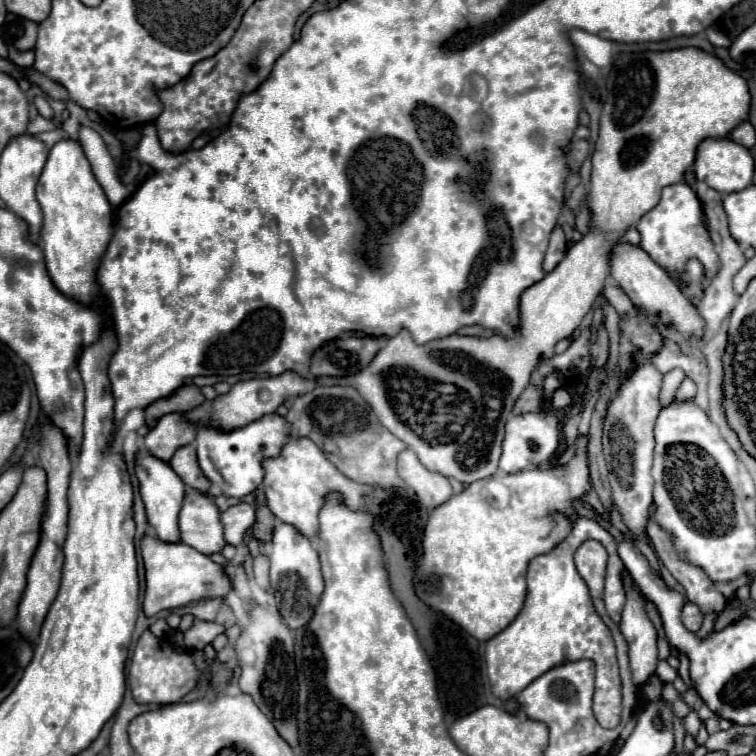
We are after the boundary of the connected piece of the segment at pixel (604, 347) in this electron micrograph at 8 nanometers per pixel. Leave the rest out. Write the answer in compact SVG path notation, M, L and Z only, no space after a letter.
M600 328L598 340L590 346L590 354L596 358L596 364L602 368L604 362L606 362L606 356L608 356L608 338L606 338L606 330L604 328Z

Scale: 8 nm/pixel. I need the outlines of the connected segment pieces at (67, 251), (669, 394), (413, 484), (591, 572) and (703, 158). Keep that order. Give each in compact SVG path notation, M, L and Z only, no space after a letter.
M60 140L52 146L46 166L42 170L42 176L36 186L36 198L40 202L42 214L44 214L44 224L40 230L40 248L44 252L46 268L56 284L56 288L78 300L78 302L94 302L98 298L98 284L96 284L96 268L98 262L110 242L112 236L112 206L102 194L102 186L98 186L98 180L94 178L94 172L90 170L90 162L84 156L84 150L78 140Z
M674 368L668 374L664 374L664 382L662 382L662 390L660 390L660 402L662 402L662 406L666 406L666 404L672 402L672 398L676 394L680 382L684 380L684 376L686 374L680 368Z
M402 450L402 454L398 454L398 474L418 494L420 502L428 510L444 504L454 494L448 478L426 470L412 450Z
M586 540L576 550L574 562L576 562L580 576L586 580L586 584L590 588L590 596L592 596L592 602L596 606L596 612L600 616L606 616L602 594L604 594L604 576L606 576L608 554L606 554L604 546L596 540Z
M706 138L700 142L696 160L694 160L694 172L696 178L706 182L710 188L718 192L738 192L750 186L752 174L754 174L754 158L746 146L738 146L732 138Z

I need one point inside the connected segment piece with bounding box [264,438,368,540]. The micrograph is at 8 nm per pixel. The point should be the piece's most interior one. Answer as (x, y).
(296, 484)

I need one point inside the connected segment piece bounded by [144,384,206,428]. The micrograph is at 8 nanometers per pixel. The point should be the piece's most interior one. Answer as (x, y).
(188, 397)

